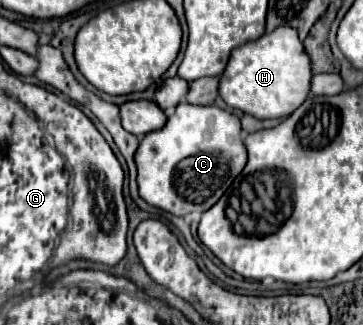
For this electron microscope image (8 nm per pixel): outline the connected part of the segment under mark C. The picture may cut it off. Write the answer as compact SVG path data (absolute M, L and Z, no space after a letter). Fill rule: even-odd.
M180 102L164 128L144 136L134 160L138 166L138 194L150 206L174 216L206 212L220 200L246 164L240 120L216 106Z

